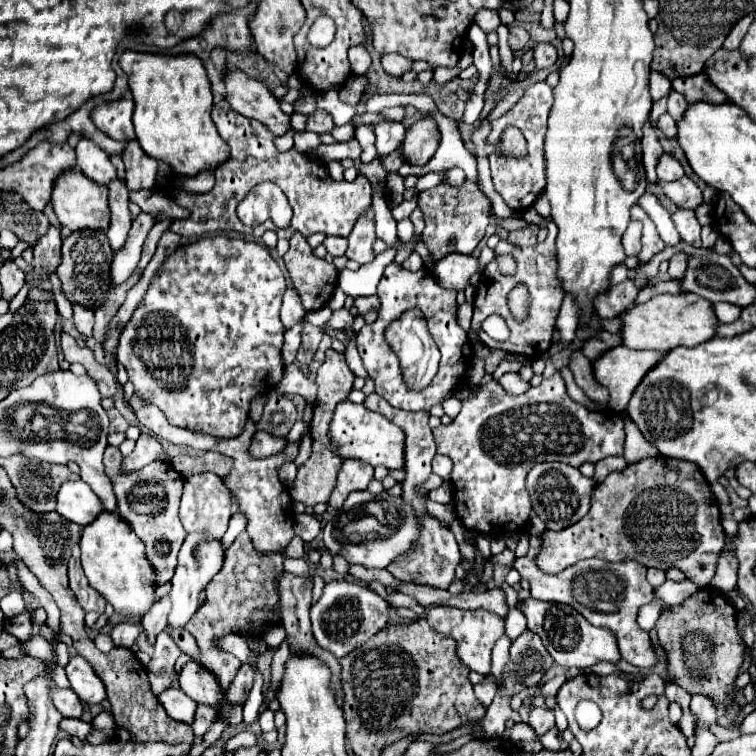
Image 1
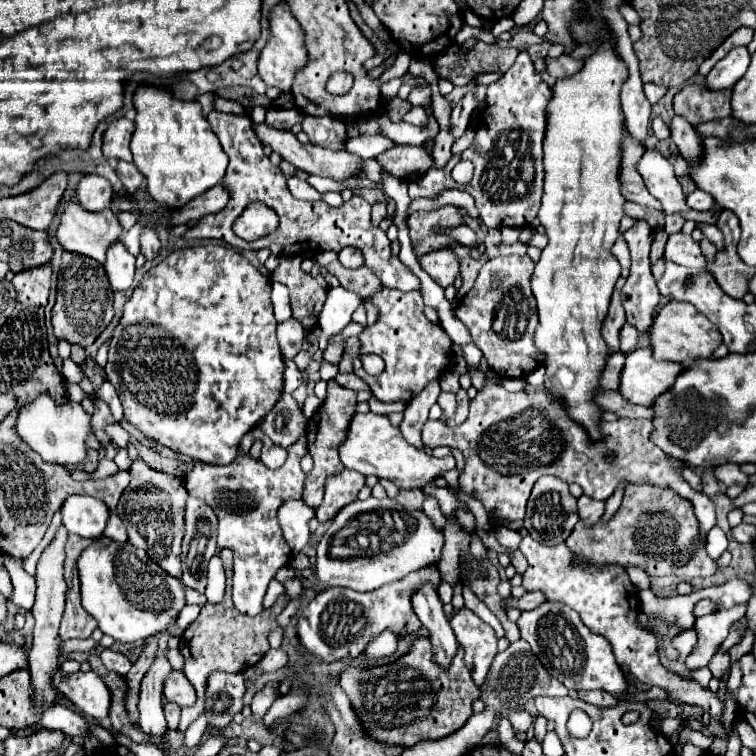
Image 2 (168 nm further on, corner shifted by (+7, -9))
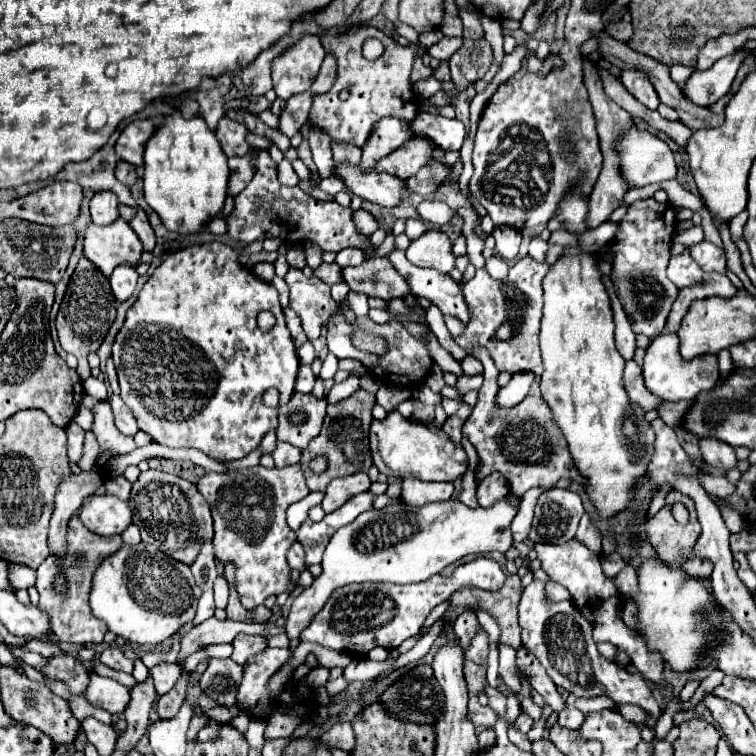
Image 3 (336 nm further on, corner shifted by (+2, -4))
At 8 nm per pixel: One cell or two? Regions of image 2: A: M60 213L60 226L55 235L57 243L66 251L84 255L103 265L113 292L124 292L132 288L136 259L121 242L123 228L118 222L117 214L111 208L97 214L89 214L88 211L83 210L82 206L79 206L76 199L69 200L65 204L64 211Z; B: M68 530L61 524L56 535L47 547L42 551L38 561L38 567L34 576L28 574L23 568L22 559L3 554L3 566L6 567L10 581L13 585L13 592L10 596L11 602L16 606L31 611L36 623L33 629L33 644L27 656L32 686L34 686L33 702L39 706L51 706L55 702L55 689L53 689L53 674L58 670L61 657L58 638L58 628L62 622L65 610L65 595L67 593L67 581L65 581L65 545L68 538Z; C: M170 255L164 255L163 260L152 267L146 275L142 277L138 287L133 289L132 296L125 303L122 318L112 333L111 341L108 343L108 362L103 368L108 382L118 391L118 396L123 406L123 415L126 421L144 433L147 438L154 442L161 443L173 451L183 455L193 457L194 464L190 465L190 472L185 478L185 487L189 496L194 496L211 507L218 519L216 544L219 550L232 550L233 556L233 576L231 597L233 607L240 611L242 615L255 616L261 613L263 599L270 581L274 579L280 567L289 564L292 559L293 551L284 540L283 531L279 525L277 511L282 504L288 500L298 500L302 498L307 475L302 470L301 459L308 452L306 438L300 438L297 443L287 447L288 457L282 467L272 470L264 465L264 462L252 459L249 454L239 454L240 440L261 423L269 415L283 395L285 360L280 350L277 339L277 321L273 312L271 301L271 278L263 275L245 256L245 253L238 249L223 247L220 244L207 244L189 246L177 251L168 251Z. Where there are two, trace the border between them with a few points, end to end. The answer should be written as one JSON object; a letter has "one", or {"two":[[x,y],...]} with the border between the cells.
{"A":{"two":[[120,242],[116,242],[106,252],[104,265]]},"B":{"two":[[34,576],[36,589],[34,594],[35,600],[30,608],[31,610]]},"C":{"two":[[238,453],[234,460],[227,464],[211,464],[202,460],[195,460]]}}

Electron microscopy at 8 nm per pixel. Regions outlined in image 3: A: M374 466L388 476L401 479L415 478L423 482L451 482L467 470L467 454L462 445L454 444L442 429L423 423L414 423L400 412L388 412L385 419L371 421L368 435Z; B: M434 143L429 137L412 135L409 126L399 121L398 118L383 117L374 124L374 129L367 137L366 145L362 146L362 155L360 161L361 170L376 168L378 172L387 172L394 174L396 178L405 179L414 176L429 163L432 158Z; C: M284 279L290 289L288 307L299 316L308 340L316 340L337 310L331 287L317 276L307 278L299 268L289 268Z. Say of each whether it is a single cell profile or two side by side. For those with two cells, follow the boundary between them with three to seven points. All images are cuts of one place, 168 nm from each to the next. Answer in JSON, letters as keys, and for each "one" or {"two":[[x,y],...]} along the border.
{"A":"one","B":{"two":[[412,135],[383,156],[375,166]]},"C":"one"}

